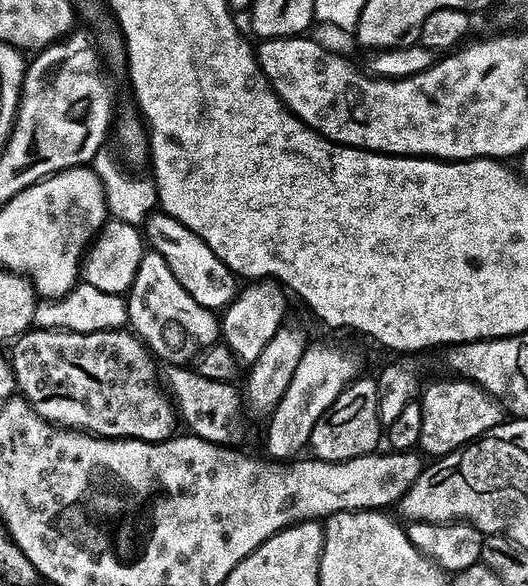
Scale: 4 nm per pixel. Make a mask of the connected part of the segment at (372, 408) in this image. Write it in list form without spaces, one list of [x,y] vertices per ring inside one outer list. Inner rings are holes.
[[[359,378],[343,390],[340,398],[336,398],[330,413],[320,418],[316,430],[312,430],[308,448],[315,460],[343,464],[361,456],[375,455],[381,449],[378,448],[381,444],[384,444],[384,429],[378,409],[378,381]]]

